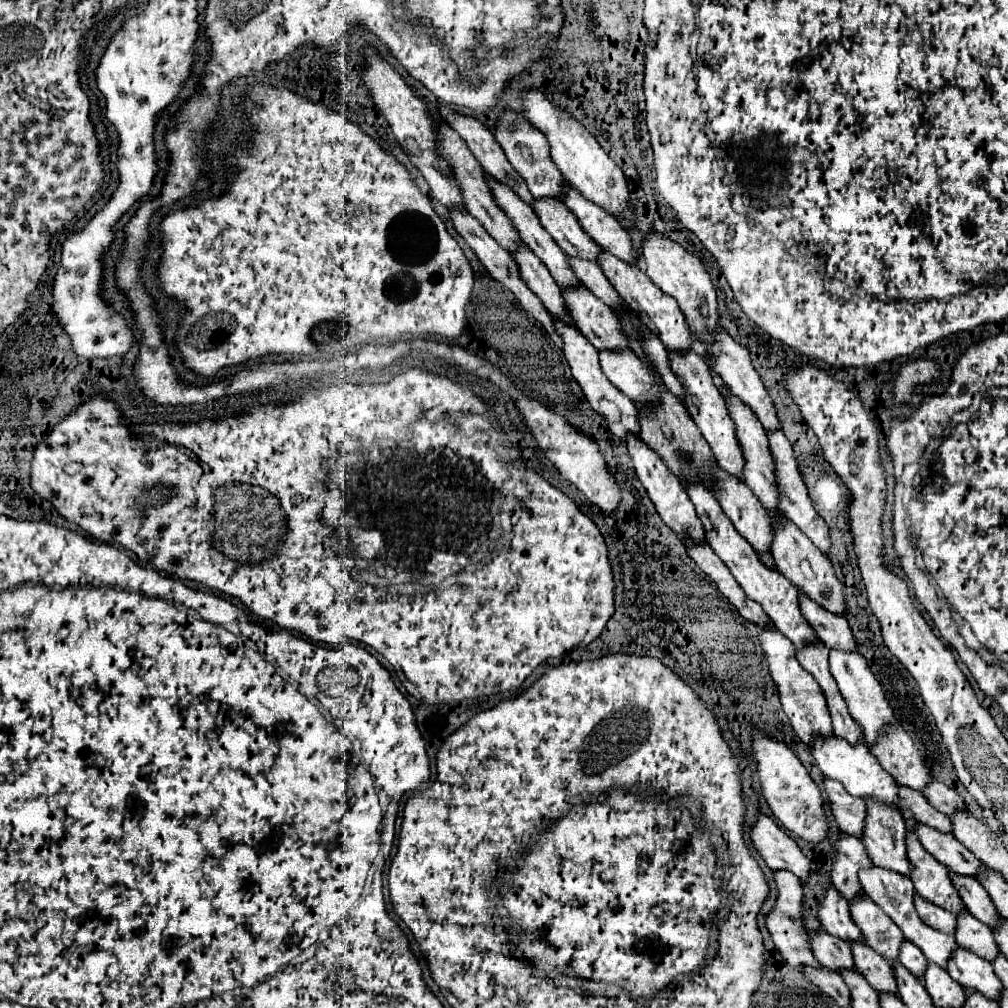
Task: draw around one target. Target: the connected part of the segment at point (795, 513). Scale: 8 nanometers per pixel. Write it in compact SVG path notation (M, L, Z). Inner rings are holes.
M778 429L766 431L768 441L770 441L770 455L774 457L774 481L776 481L776 489L778 489L778 505L780 511L794 521L812 541L818 549L822 549L822 553L826 553L826 549L830 549L830 539L828 539L828 529L824 525L824 521L816 515L814 507L810 505L810 497L806 493L806 485L798 473L798 465L794 461L794 453L792 453L792 445L786 441L784 433Z

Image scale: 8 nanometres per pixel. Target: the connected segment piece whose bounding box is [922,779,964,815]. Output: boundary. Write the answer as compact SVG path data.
M936 779L926 783L922 793L934 809L938 809L940 813L946 813L946 815L950 815L950 809L958 809L964 805L962 797L956 791L952 791L950 787L946 787L944 783L940 783Z

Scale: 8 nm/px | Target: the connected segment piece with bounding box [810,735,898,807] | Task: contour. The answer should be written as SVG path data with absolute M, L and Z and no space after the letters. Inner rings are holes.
M814 735L812 737L812 745L810 751L816 759L816 765L820 767L820 771L830 777L836 779L844 785L844 789L856 797L874 797L878 801L890 803L894 807L898 807L898 797L896 797L896 781L882 769L882 765L878 763L878 759L868 751L866 745L850 745L846 739L840 737L822 737L822 735Z

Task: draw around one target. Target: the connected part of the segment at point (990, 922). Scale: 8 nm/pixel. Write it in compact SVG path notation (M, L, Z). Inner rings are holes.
M950 871L950 881L954 883L954 887L960 893L960 899L964 901L966 909L982 923L986 923L988 927L996 925L998 919L998 911L994 909L994 903L990 901L990 895L986 893L986 889L982 889L982 885L968 875L958 875L954 871Z

